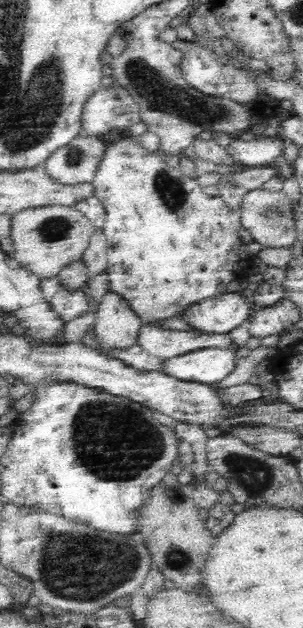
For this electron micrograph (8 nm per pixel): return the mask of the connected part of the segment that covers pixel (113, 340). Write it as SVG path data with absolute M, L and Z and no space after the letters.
M108 291L95 311L97 346L103 351L126 351L138 342L142 320L120 295Z

